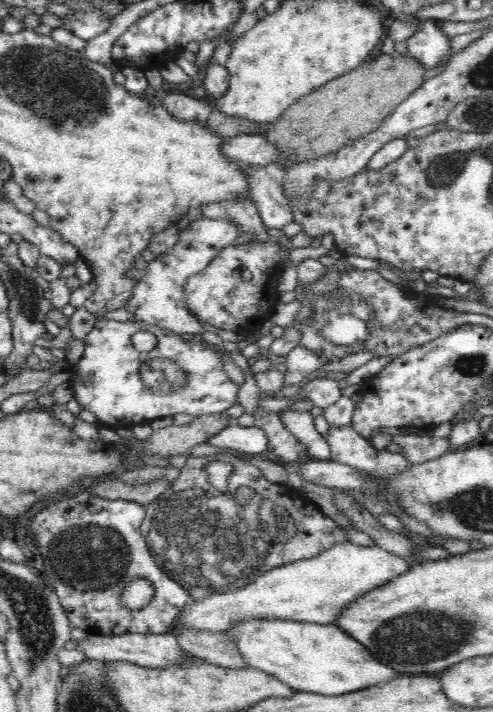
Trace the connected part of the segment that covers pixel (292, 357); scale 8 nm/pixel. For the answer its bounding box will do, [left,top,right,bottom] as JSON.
[285,346,334,387]

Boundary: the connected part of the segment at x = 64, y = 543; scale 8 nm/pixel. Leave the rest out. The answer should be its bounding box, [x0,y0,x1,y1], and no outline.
[29,490,189,636]

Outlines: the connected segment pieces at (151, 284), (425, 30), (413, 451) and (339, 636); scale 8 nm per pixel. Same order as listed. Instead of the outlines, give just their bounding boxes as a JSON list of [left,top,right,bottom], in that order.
[[124,217,238,335],[408,20,450,70],[391,434,450,464],[227,618,398,696]]

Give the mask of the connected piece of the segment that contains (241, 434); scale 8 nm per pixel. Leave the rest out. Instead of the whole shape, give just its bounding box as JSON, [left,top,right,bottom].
[207,425,268,455]

